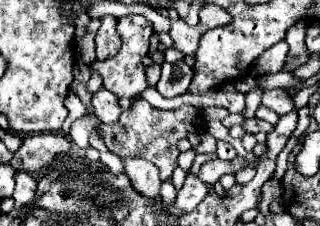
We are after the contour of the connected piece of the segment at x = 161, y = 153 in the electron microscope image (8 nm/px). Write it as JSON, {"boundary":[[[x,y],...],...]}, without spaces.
{"boundary":[[[135,100],[131,104],[129,110],[125,110],[119,120],[111,126],[99,126],[103,140],[107,144],[107,148],[117,154],[119,158],[125,156],[133,156],[133,158],[145,158],[149,162],[153,162],[159,172],[161,172],[161,180],[171,178],[171,172],[177,166],[177,140],[185,138],[187,132],[191,128],[201,128],[199,126],[199,110],[193,106],[181,106],[179,110],[157,110],[153,108],[149,102],[145,100]]]}

